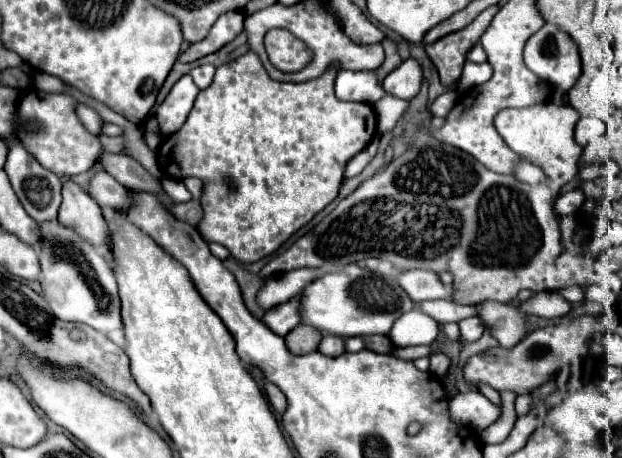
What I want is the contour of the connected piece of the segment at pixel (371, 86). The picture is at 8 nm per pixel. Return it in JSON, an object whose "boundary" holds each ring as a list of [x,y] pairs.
{"boundary":[[[340,72],[334,82],[338,100],[350,102],[378,102],[386,92],[376,80],[374,72]]]}

